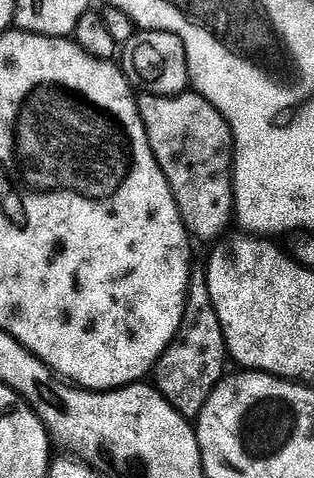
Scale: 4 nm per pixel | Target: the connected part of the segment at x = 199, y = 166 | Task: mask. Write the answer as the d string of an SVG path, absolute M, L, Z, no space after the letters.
M197 92L177 94L175 98L157 98L151 94L139 93L138 111L146 129L152 152L172 188L176 208L186 225L186 233L202 242L214 244L227 233L226 225L232 222L234 212L234 133L215 106Z

